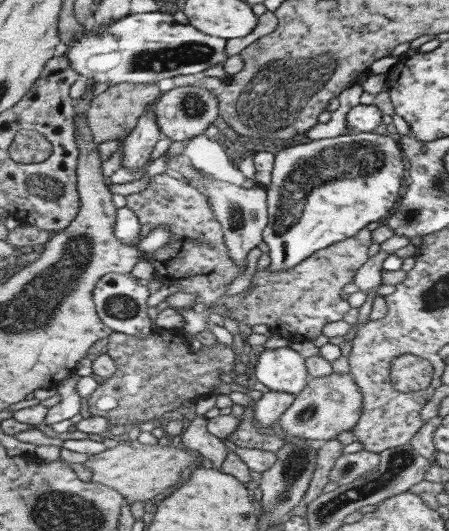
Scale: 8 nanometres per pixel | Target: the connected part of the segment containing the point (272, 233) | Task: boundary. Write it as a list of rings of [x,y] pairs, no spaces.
[[[360,133],[340,135],[339,137],[332,137],[329,139],[318,139],[309,143],[302,143],[301,145],[294,145],[294,147],[286,147],[281,151],[274,152],[274,167],[271,175],[271,182],[265,186],[267,193],[267,217],[268,226],[263,233],[263,241],[268,244],[268,251],[271,259],[269,265],[270,271],[286,271],[296,267],[298,263],[304,261],[316,251],[324,249],[324,247],[333,246],[338,243],[356,235],[358,231],[368,227],[370,223],[382,222],[394,212],[394,207],[397,207],[398,201],[402,195],[404,188],[404,180],[406,179],[407,164],[403,158],[403,152],[399,147],[399,143],[386,135],[374,135],[374,133]]]

